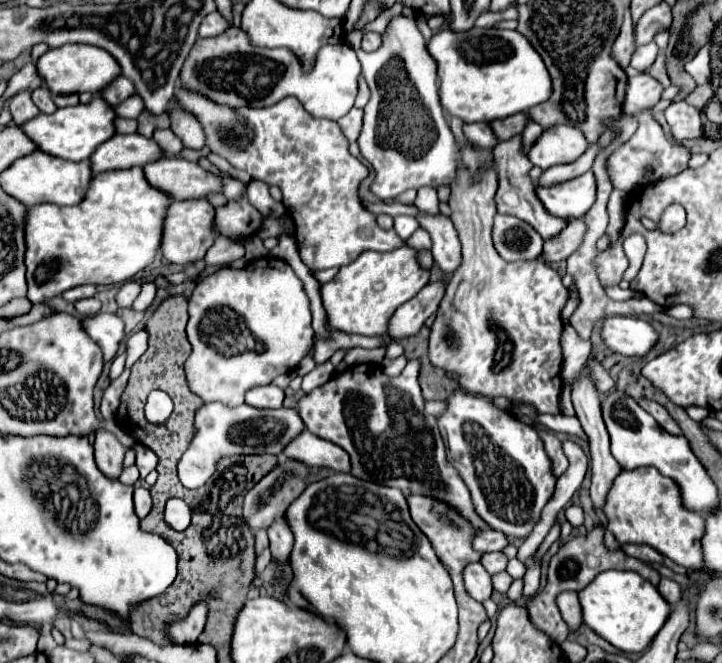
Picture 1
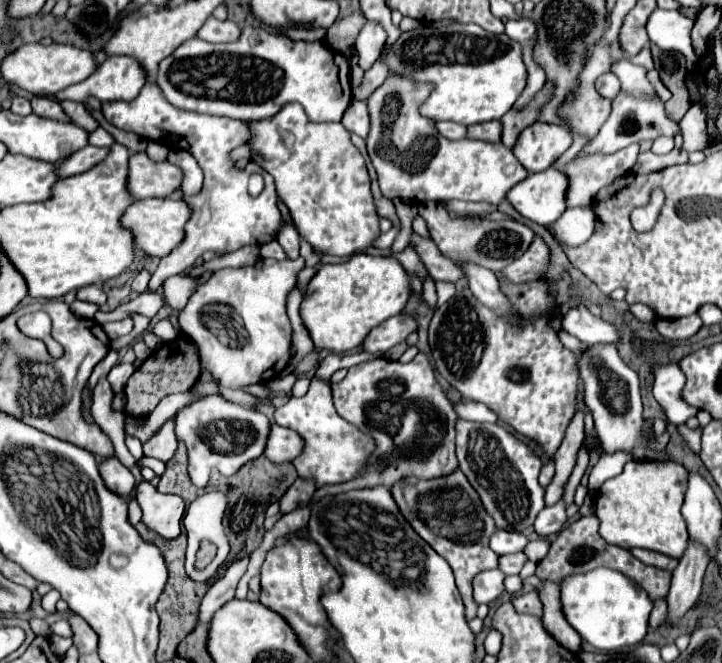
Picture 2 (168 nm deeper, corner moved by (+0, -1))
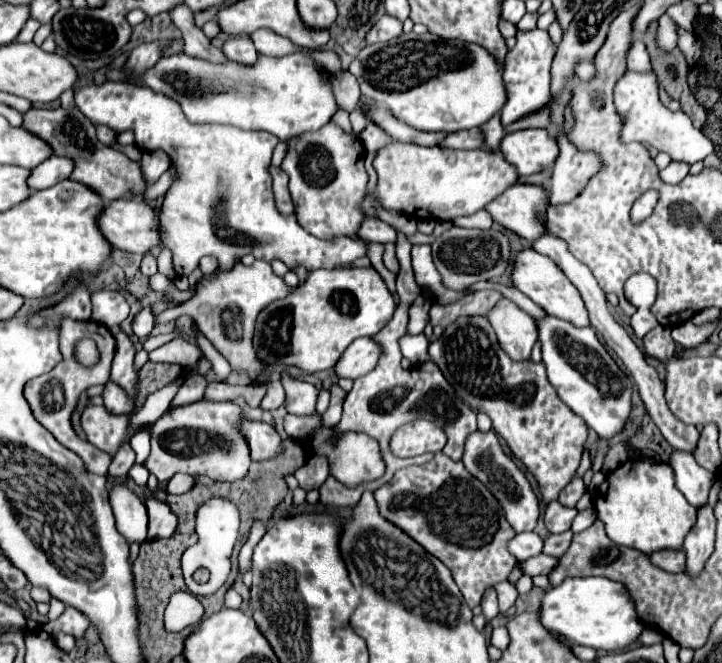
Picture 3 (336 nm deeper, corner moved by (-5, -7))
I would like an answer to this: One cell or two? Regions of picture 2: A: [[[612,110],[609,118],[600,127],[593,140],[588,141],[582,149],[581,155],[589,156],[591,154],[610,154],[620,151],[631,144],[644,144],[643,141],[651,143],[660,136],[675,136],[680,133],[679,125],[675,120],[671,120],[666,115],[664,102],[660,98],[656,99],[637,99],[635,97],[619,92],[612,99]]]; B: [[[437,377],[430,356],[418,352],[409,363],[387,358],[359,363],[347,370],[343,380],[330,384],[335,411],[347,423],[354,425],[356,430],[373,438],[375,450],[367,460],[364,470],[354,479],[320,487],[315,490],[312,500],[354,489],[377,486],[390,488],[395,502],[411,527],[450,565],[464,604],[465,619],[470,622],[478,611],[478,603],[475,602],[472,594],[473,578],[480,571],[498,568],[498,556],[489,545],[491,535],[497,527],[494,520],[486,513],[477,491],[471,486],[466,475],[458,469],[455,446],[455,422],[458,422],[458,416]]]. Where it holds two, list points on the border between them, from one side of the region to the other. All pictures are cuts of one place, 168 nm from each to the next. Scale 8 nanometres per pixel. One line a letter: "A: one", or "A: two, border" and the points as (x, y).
A: one
B: two, border (457, 469), (447, 475), (430, 479), (418, 479), (412, 475), (405, 477), (390, 488)

